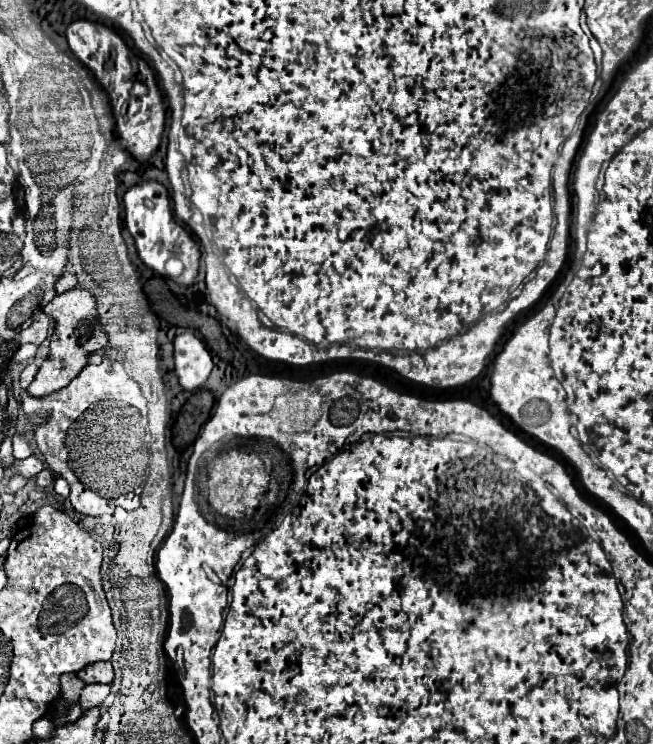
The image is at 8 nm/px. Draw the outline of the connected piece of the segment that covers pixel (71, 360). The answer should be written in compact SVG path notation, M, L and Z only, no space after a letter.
M74 287L66 293L56 295L46 307L42 307L42 311L56 321L56 327L54 327L54 333L50 339L50 355L40 365L32 385L28 387L28 393L36 395L36 397L50 395L50 393L66 387L68 381L72 381L88 365L88 357L108 345L108 341L84 341L82 345L78 345L78 341L76 341L76 321L80 321L80 317L92 317L92 313L96 313L96 297L90 291L86 291L82 287Z

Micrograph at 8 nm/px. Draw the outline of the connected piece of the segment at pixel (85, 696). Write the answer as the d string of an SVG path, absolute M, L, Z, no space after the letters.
M86 685L82 689L82 695L80 695L80 705L84 709L92 709L92 707L100 707L102 701L108 697L110 693L110 685Z

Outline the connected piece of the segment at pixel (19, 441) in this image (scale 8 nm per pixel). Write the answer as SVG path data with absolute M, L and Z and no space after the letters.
M16 431L16 433L14 433L12 443L14 443L14 451L12 451L14 459L26 459L26 457L30 457L30 455L34 453L32 445L22 437L22 433L20 433L20 431Z

